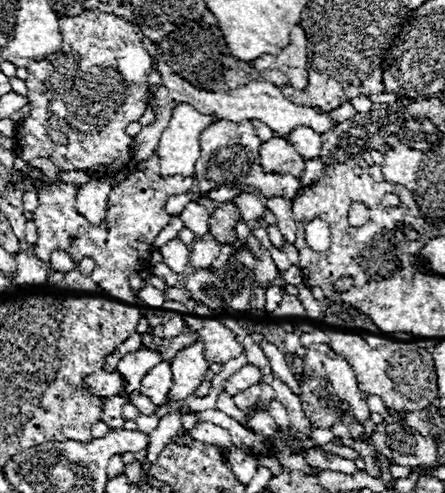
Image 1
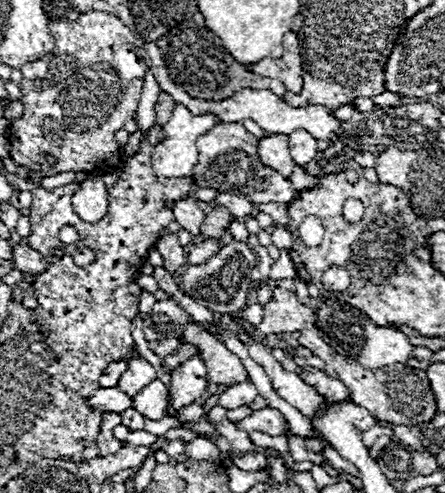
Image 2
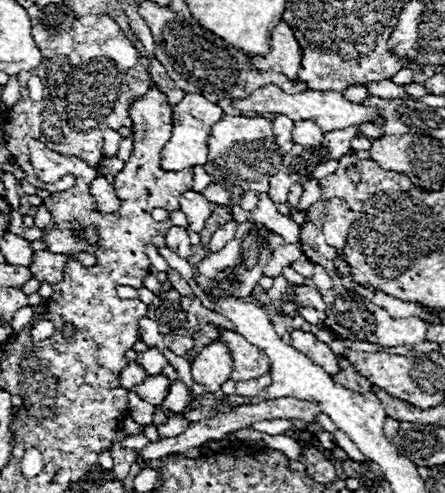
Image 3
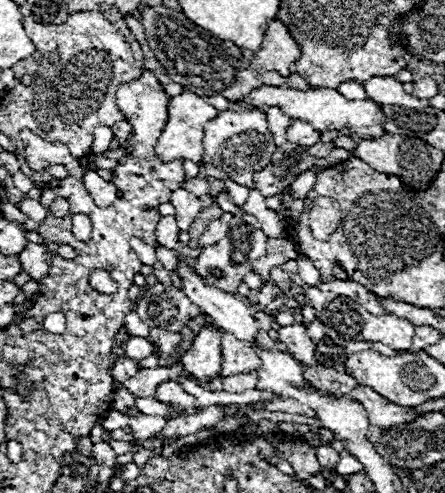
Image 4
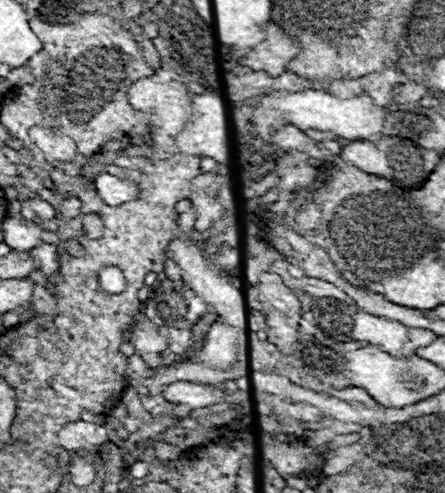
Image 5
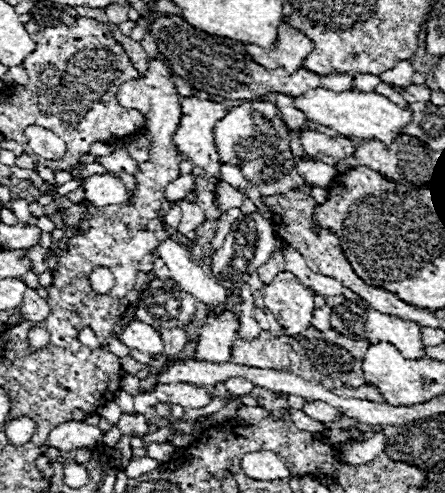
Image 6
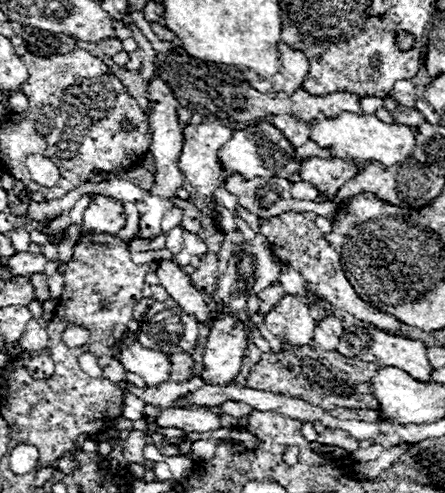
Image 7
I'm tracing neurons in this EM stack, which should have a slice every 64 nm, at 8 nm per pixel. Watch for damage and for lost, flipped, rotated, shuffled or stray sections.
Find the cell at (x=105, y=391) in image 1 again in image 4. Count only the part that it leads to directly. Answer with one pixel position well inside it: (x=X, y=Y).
(x=145, y=385)

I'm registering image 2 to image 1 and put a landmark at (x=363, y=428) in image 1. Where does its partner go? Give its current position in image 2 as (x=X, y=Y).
(x=356, y=443)

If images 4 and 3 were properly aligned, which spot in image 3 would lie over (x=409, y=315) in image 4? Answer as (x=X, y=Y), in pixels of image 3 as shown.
(x=423, y=315)

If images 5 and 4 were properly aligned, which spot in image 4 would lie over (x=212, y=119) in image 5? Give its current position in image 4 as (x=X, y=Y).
(x=194, y=121)

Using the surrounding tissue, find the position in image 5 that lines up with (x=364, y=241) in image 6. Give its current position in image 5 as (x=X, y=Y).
(x=352, y=242)

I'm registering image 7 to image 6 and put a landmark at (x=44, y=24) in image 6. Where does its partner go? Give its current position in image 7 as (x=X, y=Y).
(x=40, y=53)

